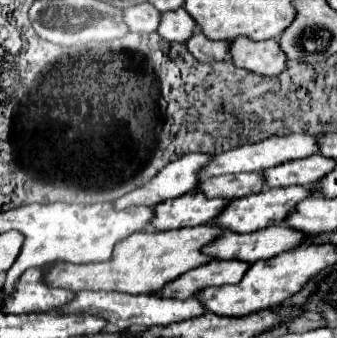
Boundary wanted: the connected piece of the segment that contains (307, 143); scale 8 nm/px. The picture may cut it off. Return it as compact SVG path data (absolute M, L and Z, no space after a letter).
M292 133L292 135L278 135L278 137L270 137L264 139L260 143L254 145L242 145L236 149L230 149L226 153L220 153L214 157L214 163L210 163L210 167L206 167L206 171L202 171L202 179L208 177L216 177L216 175L228 175L228 173L244 173L244 171L264 171L294 159L304 159L310 157L318 151L318 139L320 135L308 135L308 133Z

